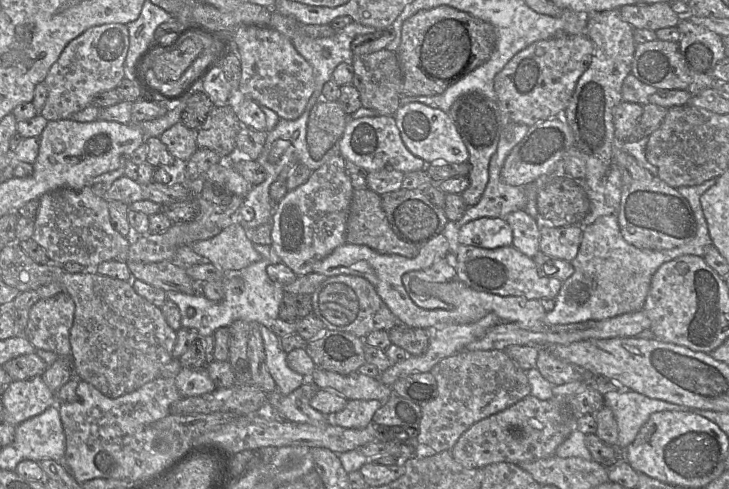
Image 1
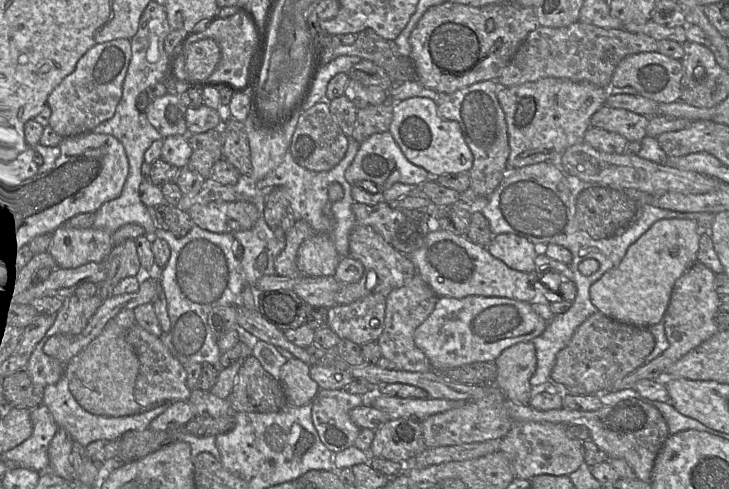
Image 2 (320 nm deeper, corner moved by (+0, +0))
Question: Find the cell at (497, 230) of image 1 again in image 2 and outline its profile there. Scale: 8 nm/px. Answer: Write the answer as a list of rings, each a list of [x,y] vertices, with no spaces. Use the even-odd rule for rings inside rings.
[[[514,234],[495,235],[487,247],[488,252],[508,267],[534,274],[537,253],[533,243]]]

